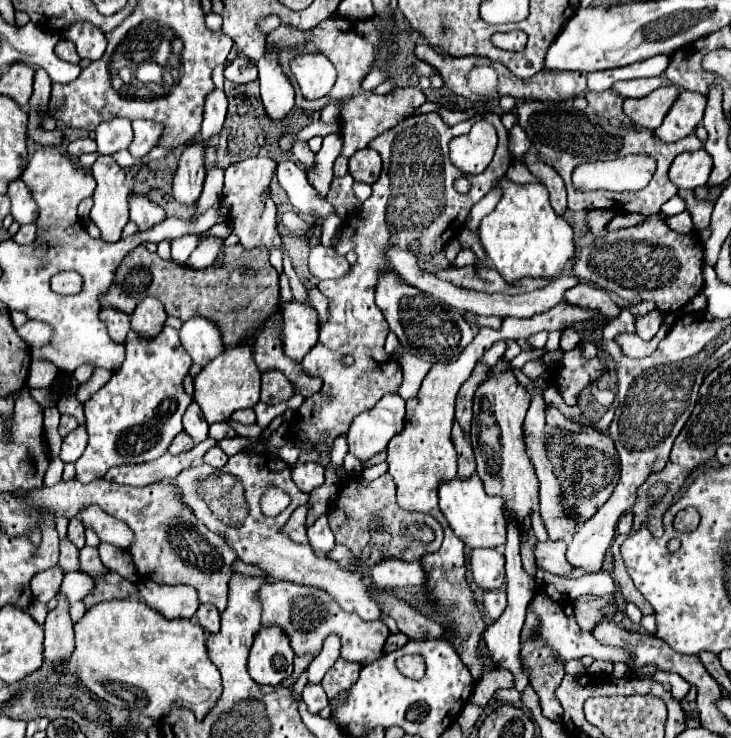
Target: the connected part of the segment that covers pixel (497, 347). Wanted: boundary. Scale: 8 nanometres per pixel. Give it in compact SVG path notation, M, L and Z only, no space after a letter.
M497 341L497 343L493 343L493 347L479 361L487 363L487 365L493 365L493 363L497 363L499 357L503 357L503 353L505 353L505 341Z

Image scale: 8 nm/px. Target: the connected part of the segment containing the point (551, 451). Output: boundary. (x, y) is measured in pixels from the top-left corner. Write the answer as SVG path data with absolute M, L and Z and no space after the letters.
M581 425L581 431L577 433L555 427L553 435L545 439L545 447L553 467L561 467L555 471L555 477L563 487L563 503L573 507L577 521L587 521L611 497L619 479L619 455L611 437L589 425Z

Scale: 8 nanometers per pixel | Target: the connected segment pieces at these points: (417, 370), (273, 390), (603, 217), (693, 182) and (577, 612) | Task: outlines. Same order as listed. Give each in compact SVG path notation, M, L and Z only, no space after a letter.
M403 349L399 351L399 355L401 355L399 363L401 363L401 369L403 369L403 383L399 387L399 395L403 399L411 399L419 391L421 381L425 379L425 375L431 369L431 363L425 363L419 357L415 357L415 355L411 355L409 351L403 351Z
M277 369L263 373L261 381L261 401L275 405L293 397L293 385L285 379L285 375Z
M589 211L587 213L587 225L591 229L593 235L601 235L605 233L605 225L613 219L613 215L609 211Z
M705 149L695 153L681 153L669 167L669 179L677 185L677 189L695 189L707 183L711 167L711 155Z
M581 595L573 601L575 621L583 631L591 632L599 621L605 619L603 609L607 609L609 605L615 605L613 595L605 595L605 597Z

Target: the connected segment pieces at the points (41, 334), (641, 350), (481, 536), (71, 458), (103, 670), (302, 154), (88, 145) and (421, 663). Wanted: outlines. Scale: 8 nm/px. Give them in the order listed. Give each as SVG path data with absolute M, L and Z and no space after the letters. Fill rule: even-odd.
M27 321L23 327L19 327L19 335L25 339L25 343L29 343L29 347L37 349L37 347L49 345L55 331L53 331L53 327L49 323Z
M663 325L661 329L659 329L659 333L653 337L653 339L649 339L649 341L643 341L637 333L619 333L617 337L615 337L615 341L621 345L621 349L623 349L623 353L625 355L629 355L629 357L647 357L647 355L651 355L655 349L657 349L657 345L659 345L659 341L667 335L667 331L671 329L671 325Z
M473 473L469 479L451 479L443 481L439 485L439 505L443 515L447 517L451 529L455 535L469 547L503 547L505 545L505 513L503 505L505 499L491 497L485 493L483 483L477 473Z
M77 427L73 433L69 433L63 439L59 457L63 463L75 463L81 457L81 453L85 451L85 447L87 447L87 431L85 431L85 427Z
M129 599L103 601L85 611L85 615L75 623L75 651L65 663L63 673L75 675L97 697L113 703L115 707L129 709L157 721L169 713L169 707L175 701L191 709L197 719L203 719L221 695L221 675L207 655L205 631L189 619L167 619L147 603ZM105 683L121 685L121 689L107 691Z
M297 141L297 143L293 145L291 153L293 153L293 155L295 155L303 165L305 165L305 171L311 171L311 169L313 169L313 165L315 165L315 153L309 149L307 143Z
M89 137L87 139L77 139L77 141L69 143L65 151L67 151L67 155L71 159L77 159L77 157L81 157L85 153L95 153L97 151L97 143L93 139L89 139Z
M421 655L403 656L396 661L396 667L411 679L421 679L425 675L425 659Z

